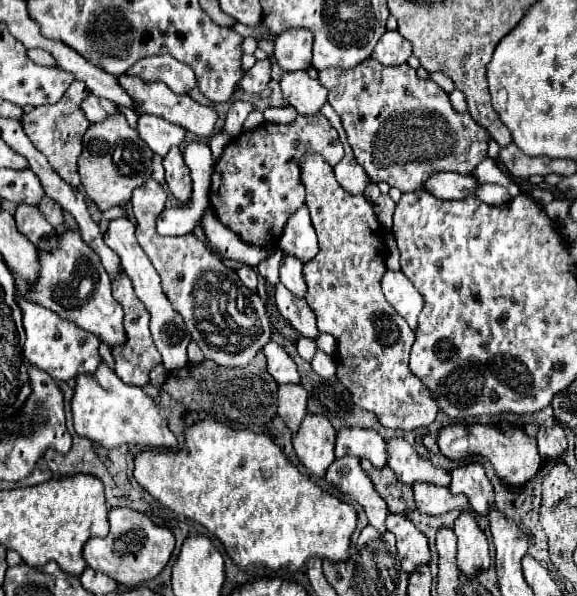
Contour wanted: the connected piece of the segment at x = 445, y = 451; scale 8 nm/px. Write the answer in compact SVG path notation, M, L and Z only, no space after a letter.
M448 425L440 429L438 435L440 453L448 459L466 459L466 457L484 457L492 463L496 475L510 487L524 487L536 479L542 467L542 459L538 455L538 445L534 437L528 437L524 429L510 427L510 431L498 431L488 425Z

